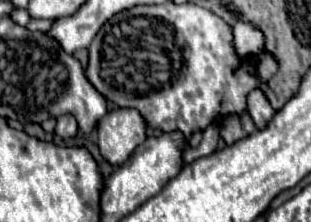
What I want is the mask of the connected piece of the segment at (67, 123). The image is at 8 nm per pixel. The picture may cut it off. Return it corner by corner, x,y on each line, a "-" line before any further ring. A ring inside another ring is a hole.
69,114
57,118
55,134
57,134
59,138
73,138
73,136
77,134
77,122
75,122
75,118
69,116

